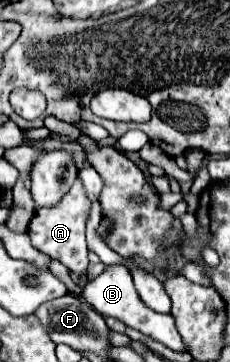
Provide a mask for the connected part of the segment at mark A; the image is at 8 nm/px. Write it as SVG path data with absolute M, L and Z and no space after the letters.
M77 177L75 185L71 187L71 191L67 193L67 197L63 197L63 201L59 201L59 205L55 209L43 209L43 213L37 213L31 223L29 223L29 237L31 243L47 253L51 259L61 261L67 269L71 269L77 275L85 275L87 271L87 241L85 241L85 225L87 225L87 217L91 211L91 201L85 195L83 183Z

